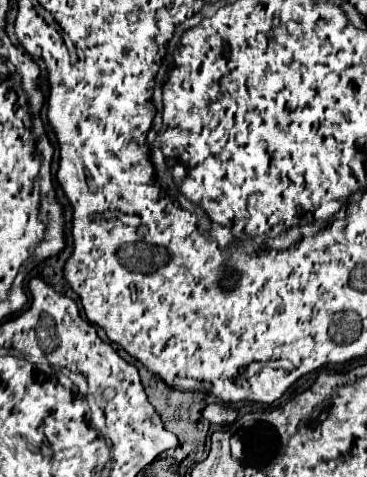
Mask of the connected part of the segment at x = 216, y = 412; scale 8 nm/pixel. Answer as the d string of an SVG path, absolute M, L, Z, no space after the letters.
M208 405L202 411L202 417L212 425L230 425L236 419L236 411L226 405Z

